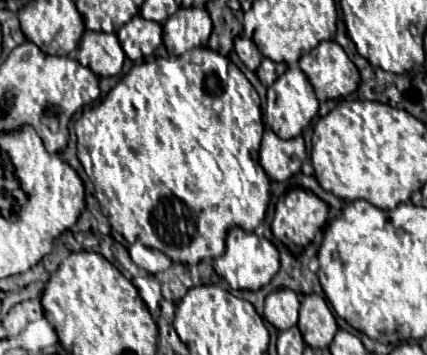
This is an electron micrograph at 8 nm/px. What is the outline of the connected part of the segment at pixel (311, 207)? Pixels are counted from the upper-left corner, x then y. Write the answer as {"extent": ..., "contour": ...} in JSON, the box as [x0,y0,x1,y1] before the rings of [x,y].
{"extent":[273,187,329,247],"contour":[[[295,187],[287,191],[277,205],[273,219],[273,235],[283,243],[293,241],[305,247],[325,227],[327,213],[329,207],[323,199],[319,199],[309,189]]]}

